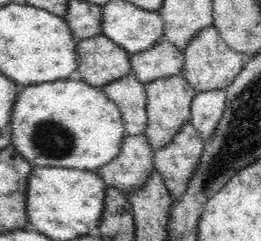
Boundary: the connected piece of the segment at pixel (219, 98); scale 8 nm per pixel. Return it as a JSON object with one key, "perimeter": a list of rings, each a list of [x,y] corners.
{"perimeter":[[[226,90],[196,91],[191,101],[191,122],[202,140],[210,139],[216,124],[223,118],[226,106]]]}

